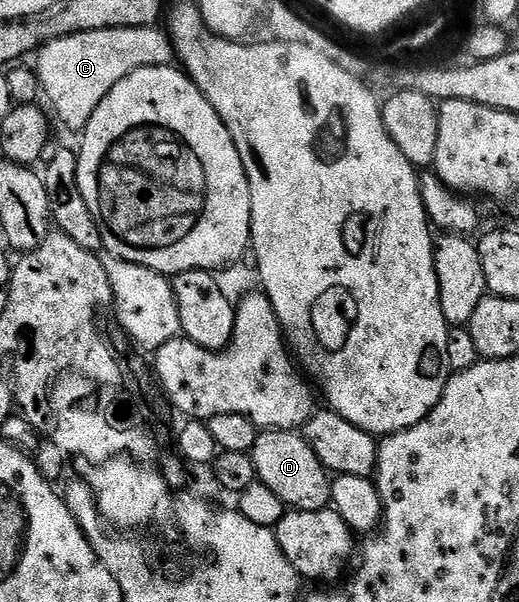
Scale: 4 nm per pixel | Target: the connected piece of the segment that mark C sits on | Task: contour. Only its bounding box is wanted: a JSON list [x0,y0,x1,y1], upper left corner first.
[36,27,172,131]

